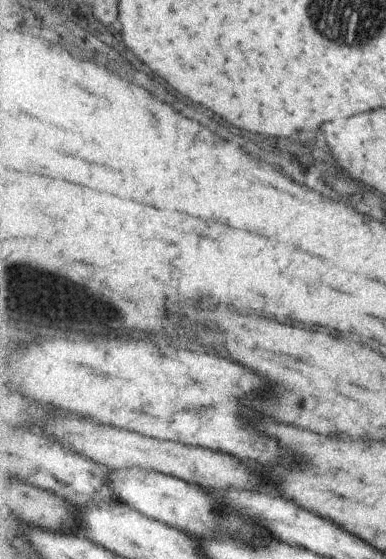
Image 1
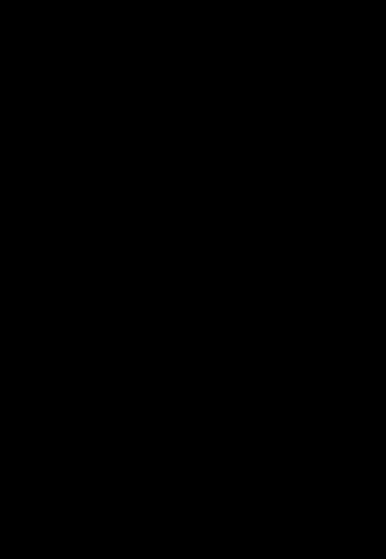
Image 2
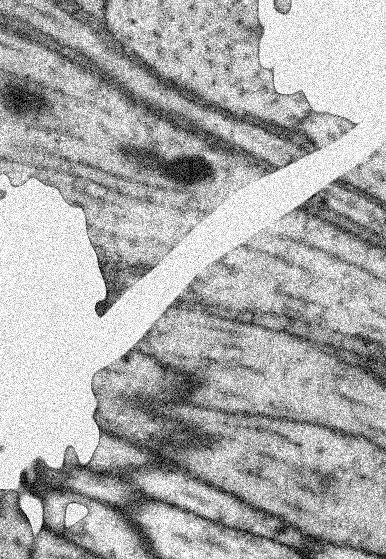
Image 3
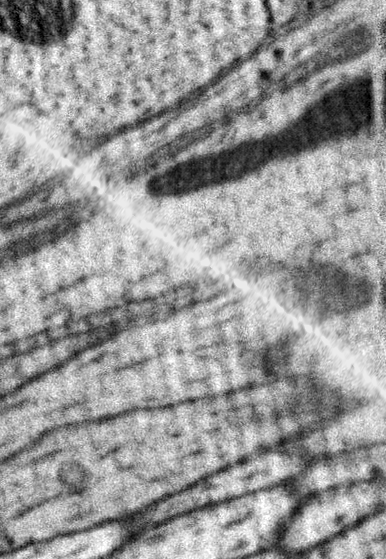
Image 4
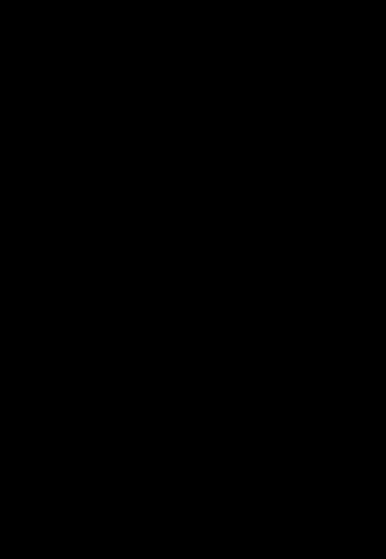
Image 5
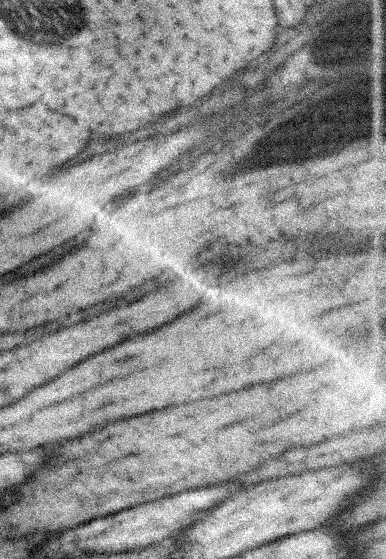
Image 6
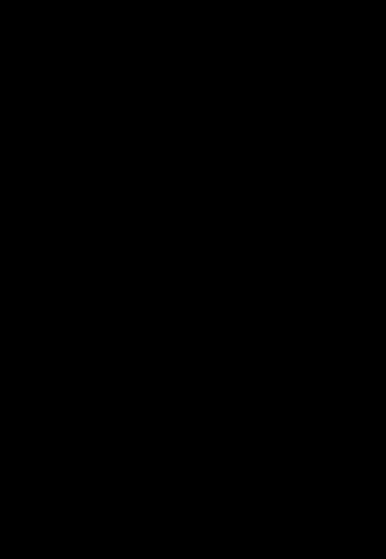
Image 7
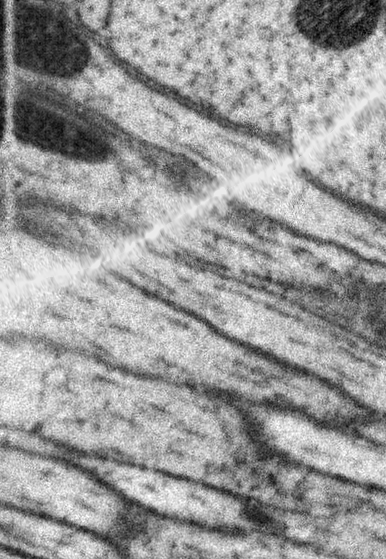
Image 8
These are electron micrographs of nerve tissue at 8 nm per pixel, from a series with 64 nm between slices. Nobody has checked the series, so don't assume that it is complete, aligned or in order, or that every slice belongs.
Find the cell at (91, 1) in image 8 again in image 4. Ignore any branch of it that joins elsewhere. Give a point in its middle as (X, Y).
(280, 0)

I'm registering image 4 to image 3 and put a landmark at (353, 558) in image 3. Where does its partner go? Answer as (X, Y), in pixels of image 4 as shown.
(47, 553)

